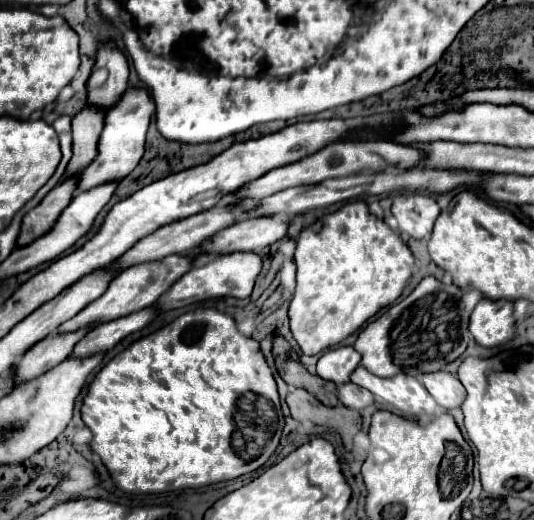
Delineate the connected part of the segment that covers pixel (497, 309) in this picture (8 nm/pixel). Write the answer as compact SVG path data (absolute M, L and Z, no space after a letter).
M479 300L471 312L469 332L473 334L475 342L485 348L511 342L515 338L513 304L507 304L507 300L499 300L499 304L491 300Z

